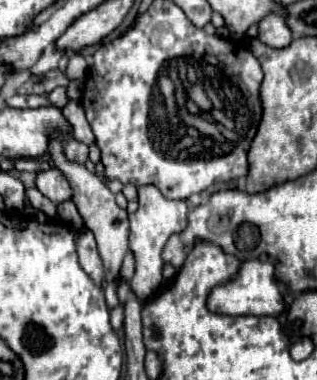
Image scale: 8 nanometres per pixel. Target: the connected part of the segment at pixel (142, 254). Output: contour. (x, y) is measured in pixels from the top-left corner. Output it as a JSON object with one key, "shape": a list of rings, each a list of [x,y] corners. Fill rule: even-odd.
{"shape":[[[144,185],[138,187],[138,211],[130,215],[130,249],[134,251],[136,259],[136,273],[130,279],[130,287],[138,295],[138,299],[148,299],[154,289],[160,287],[162,283],[162,267],[164,261],[160,257],[162,247],[166,245],[168,237],[174,233],[180,233],[188,225],[188,205],[186,201],[170,201],[166,199],[154,185]]]}

